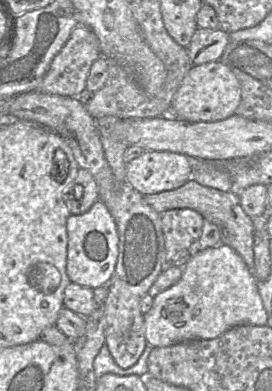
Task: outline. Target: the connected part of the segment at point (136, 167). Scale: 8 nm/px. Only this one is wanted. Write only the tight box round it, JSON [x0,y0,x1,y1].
[126,151,191,196]

